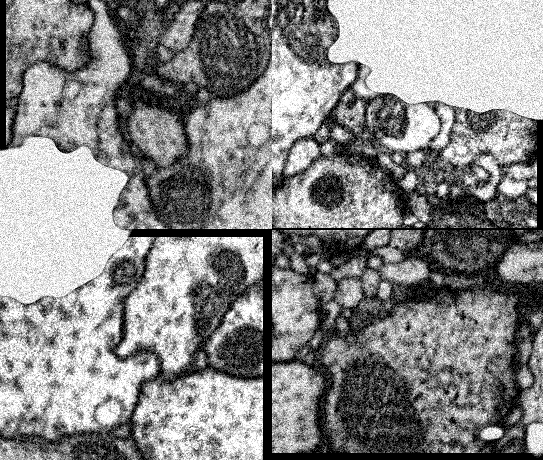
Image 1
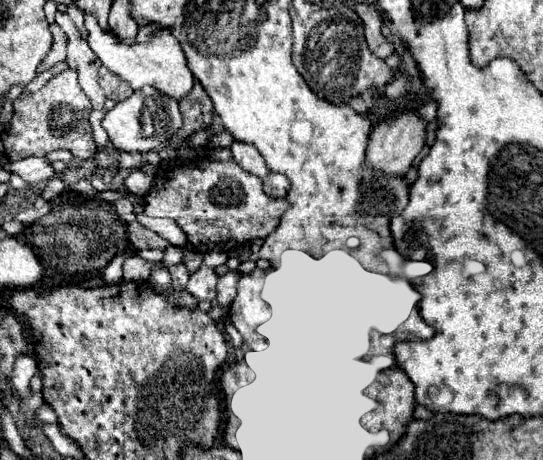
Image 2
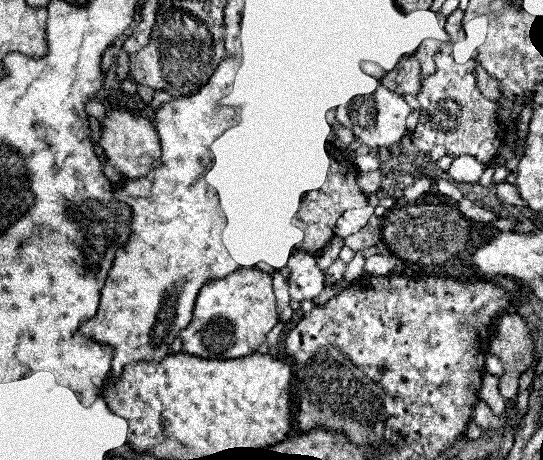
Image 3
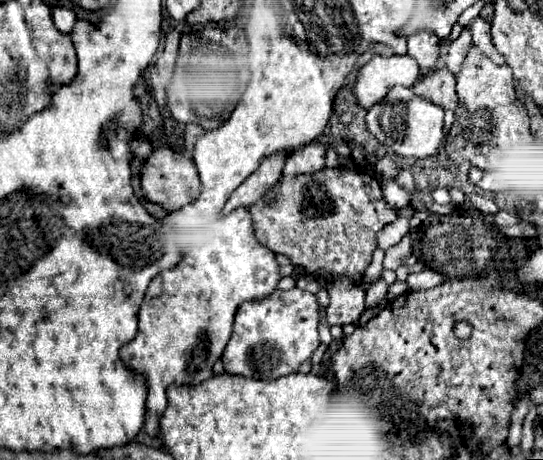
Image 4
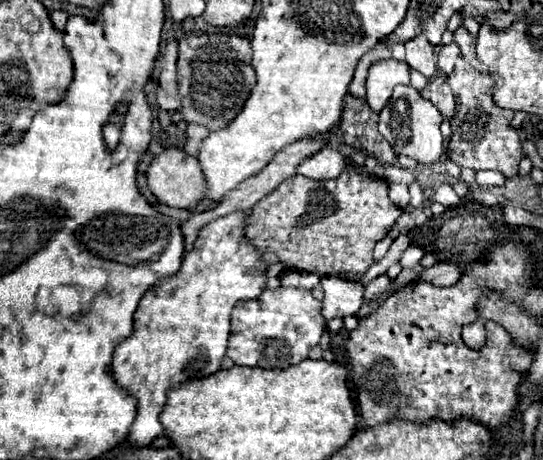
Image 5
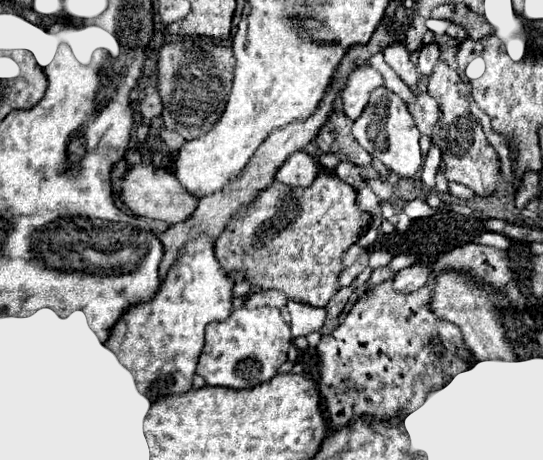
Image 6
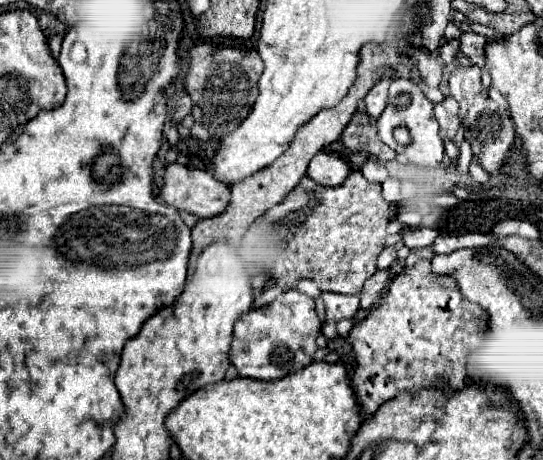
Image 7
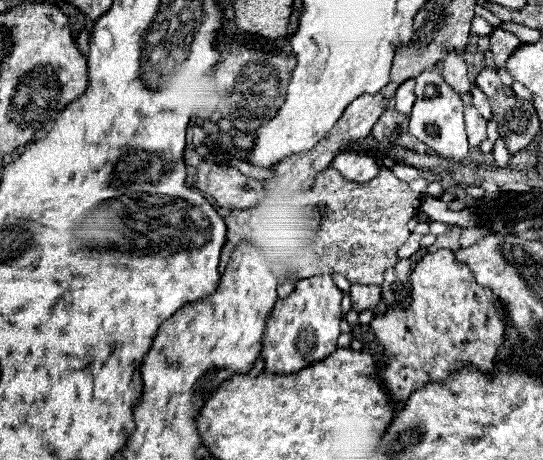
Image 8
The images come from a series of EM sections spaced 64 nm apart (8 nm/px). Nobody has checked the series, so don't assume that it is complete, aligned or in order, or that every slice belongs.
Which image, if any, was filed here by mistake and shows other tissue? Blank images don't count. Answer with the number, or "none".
none

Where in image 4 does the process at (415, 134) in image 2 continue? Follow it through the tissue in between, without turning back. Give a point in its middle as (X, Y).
(170, 180)

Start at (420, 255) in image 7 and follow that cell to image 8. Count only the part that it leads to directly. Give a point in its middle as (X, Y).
(452, 241)

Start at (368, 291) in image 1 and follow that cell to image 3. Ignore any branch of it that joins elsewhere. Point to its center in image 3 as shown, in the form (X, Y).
(335, 274)

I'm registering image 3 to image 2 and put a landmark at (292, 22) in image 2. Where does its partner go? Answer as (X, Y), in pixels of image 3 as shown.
(222, 14)

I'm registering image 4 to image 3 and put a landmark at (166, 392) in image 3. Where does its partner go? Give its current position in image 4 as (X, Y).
(208, 414)

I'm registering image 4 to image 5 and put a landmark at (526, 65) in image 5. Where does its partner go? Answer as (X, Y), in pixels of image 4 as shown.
(538, 58)

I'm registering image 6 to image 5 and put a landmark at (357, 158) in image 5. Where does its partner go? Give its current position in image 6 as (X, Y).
(327, 160)

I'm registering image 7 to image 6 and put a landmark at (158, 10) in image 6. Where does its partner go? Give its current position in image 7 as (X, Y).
(179, 7)

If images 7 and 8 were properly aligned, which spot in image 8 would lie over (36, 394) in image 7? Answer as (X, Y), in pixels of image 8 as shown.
(63, 380)

